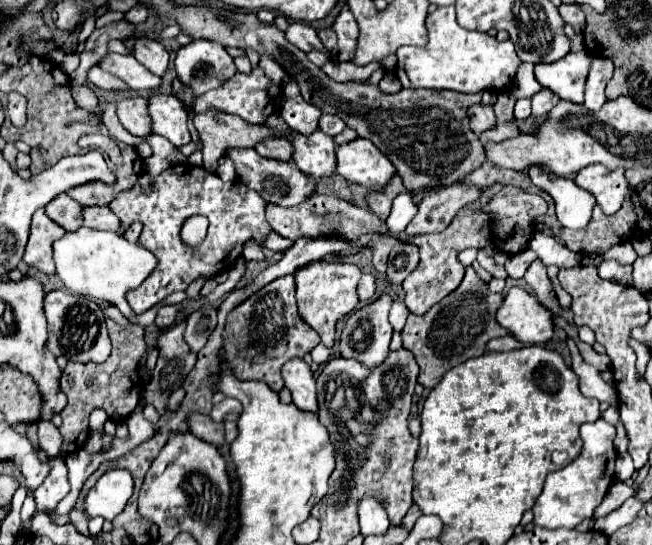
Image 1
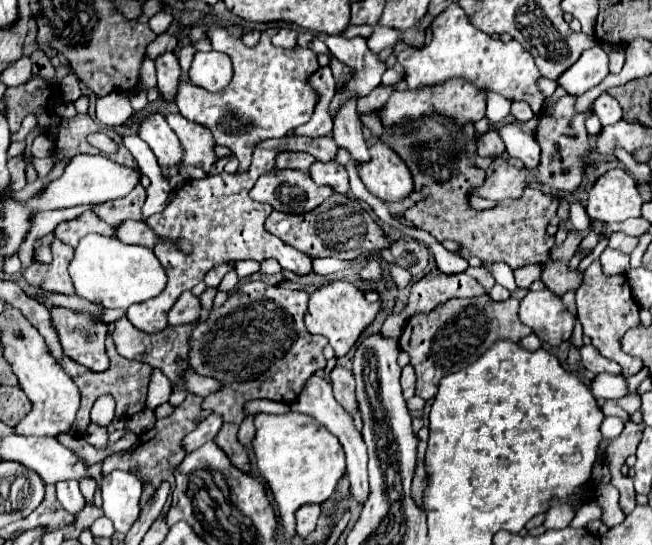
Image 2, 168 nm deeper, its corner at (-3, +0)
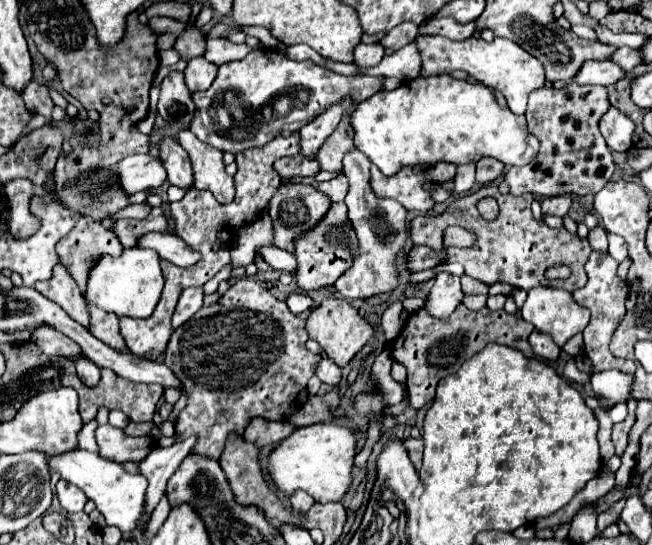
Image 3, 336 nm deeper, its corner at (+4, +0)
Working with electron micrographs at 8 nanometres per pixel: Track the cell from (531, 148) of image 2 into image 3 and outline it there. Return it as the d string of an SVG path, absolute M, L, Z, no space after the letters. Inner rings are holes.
M449 74L413 78L391 92L379 90L375 96L357 104L351 114L351 126L355 130L355 146L387 176L395 174L401 166L415 168L417 164L437 164L443 160L465 164L471 160L477 162L481 156L493 156L505 166L522 166L539 151L539 142L533 134L529 134L525 116L517 116L509 108L501 108L487 86L457 80Z

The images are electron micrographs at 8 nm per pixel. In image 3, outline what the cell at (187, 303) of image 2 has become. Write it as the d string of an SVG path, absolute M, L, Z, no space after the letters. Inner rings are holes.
M187 288L177 302L177 308L173 314L173 328L179 328L181 324L185 324L201 306L203 306L203 290Z

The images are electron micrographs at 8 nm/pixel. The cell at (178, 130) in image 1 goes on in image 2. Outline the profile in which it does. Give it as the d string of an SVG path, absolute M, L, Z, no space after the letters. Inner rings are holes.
M168 114L166 120L186 148L182 164L192 164L208 174L218 160L218 156L214 154L216 144L210 132L206 132L206 128L202 128L200 124L190 124L190 120L186 120L182 114Z

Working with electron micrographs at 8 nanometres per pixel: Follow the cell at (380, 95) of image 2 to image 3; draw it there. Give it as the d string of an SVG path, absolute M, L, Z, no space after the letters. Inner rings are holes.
M351 114L345 116L345 118L339 122L339 126L335 128L335 132L323 142L323 148L319 148L319 152L313 156L323 170L341 172L341 168L343 168L343 164L341 164L343 154L345 154L349 148L353 148L353 140L351 140L349 134L347 134L347 128L349 128L349 126L351 126Z

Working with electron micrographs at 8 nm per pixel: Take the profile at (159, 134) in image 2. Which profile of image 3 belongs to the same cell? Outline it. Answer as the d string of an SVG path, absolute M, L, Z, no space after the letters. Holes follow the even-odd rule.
M163 138L159 142L159 160L163 160L163 166L167 168L167 180L171 184L181 186L183 190L189 190L193 186L189 156L175 138Z

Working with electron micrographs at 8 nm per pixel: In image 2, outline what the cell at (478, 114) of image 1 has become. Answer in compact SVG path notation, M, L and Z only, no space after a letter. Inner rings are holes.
M486 132L480 140L478 140L478 156L482 158L498 158L504 154L504 144L502 138L496 132Z

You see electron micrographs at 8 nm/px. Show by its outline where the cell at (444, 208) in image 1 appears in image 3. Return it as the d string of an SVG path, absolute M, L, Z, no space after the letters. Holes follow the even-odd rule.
M575 82L565 88L543 86L531 92L525 112L529 132L535 132L541 148L539 154L525 166L505 170L503 182L509 184L509 194L539 194L543 198L563 194L595 194L611 178L615 162L609 146L599 132L599 120L609 108L607 90L603 86L579 86Z

